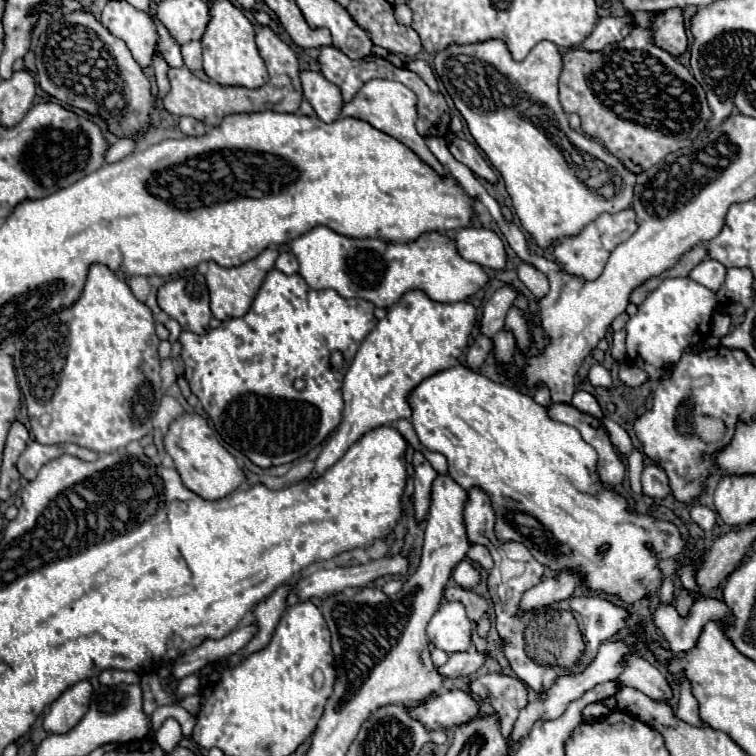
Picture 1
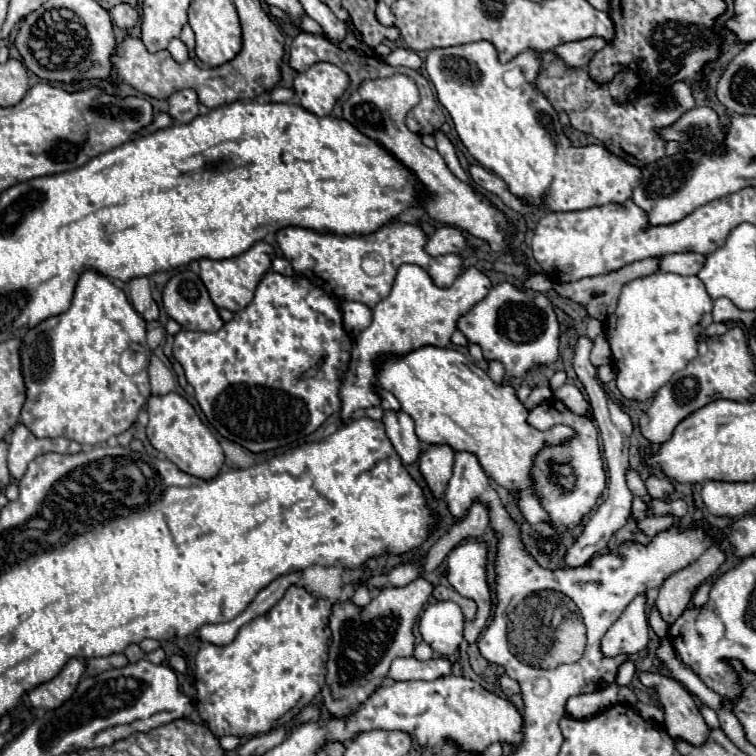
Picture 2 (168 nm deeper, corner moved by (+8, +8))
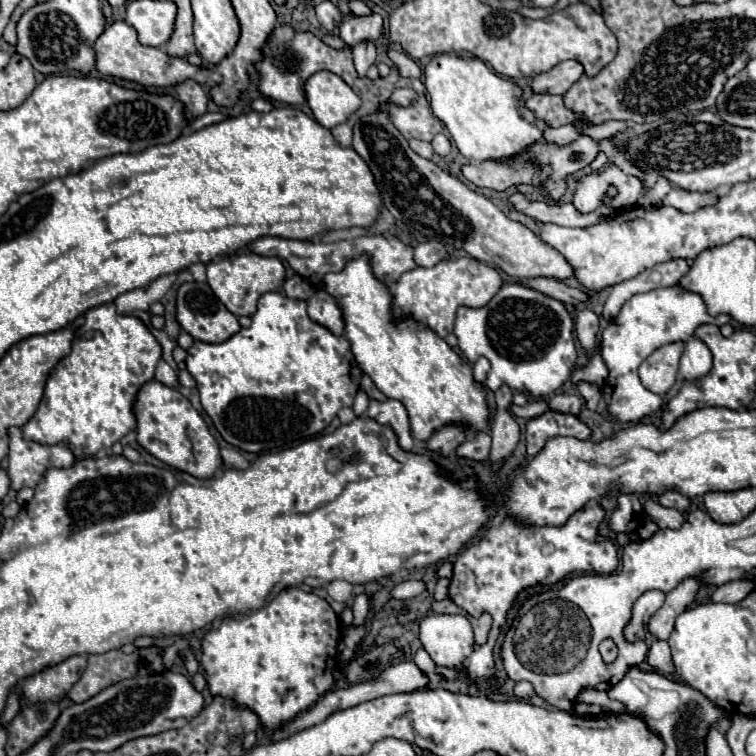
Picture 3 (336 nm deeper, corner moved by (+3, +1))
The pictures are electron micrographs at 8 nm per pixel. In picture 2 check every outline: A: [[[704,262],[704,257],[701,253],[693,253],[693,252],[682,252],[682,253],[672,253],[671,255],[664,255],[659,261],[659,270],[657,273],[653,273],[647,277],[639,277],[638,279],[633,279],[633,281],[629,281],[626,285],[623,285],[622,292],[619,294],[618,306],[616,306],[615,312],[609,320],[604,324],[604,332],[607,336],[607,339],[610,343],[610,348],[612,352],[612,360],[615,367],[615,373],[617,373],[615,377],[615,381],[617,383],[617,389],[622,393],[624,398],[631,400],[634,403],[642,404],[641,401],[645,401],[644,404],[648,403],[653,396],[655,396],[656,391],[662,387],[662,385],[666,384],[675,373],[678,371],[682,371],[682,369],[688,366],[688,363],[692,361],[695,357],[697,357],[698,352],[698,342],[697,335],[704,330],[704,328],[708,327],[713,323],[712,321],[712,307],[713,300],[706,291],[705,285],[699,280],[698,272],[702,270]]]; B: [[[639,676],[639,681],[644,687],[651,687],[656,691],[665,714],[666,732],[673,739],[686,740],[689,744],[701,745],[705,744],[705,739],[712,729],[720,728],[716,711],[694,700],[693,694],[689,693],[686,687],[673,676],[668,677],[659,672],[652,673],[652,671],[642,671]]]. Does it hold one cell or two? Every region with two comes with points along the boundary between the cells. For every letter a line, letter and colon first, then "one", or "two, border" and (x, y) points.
A: two, border (659, 270), (678, 274), (697, 276)
B: two, border (698, 703), (697, 709), (710, 730)

